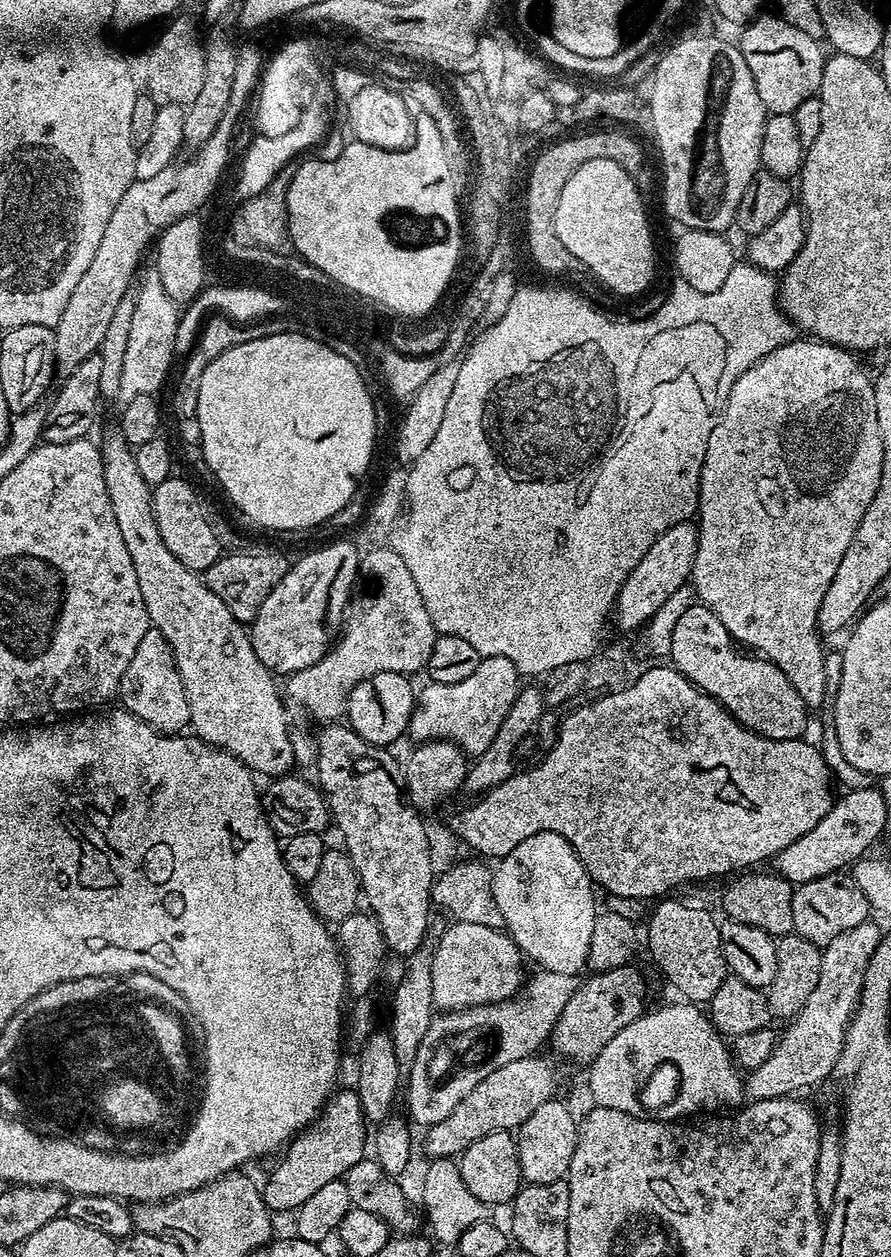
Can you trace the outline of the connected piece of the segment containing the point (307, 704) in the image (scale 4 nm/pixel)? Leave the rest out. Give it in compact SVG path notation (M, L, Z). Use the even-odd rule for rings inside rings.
M369 547L360 558L359 579L372 581L361 596L359 593L349 603L340 635L331 651L314 662L314 666L306 666L306 670L287 677L287 699L301 704L319 722L336 722L345 715L348 695L358 682L371 680L374 674L383 672L413 674L419 668L420 671L427 669L430 650L434 650L436 627L430 622L418 586L395 547Z

